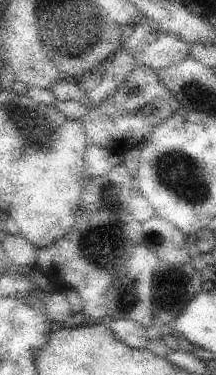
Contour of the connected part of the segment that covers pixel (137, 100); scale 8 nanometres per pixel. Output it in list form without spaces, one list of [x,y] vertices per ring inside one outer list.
[[[136,63],[134,71],[124,79],[124,83],[114,91],[112,97],[108,97],[100,107],[88,107],[88,115],[80,117],[86,131],[86,143],[102,145],[112,153],[128,153],[134,145],[142,141],[142,137],[152,135],[152,131],[164,123],[168,117],[172,117],[180,109],[180,103],[176,97],[162,85],[158,79],[158,73],[152,67],[146,67],[142,63]]]

